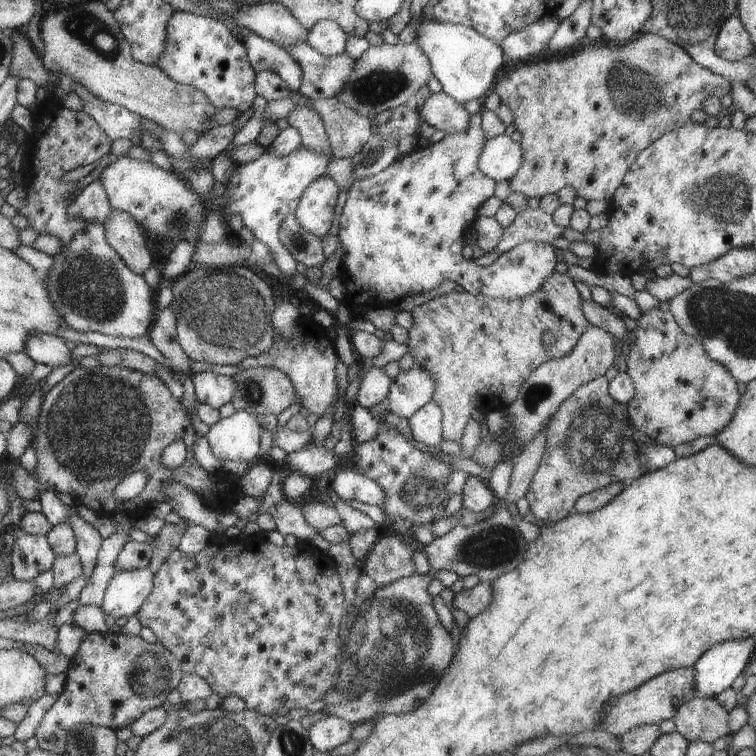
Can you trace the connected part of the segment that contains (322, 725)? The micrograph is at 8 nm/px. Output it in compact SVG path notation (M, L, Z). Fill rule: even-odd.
M329 715L310 728L311 744L316 751L329 752L350 741L350 734L356 728L350 721Z

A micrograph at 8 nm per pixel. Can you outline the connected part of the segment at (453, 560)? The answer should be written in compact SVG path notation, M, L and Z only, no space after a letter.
M508 507L473 526L456 526L423 549L435 572L448 570L463 578L473 574L480 581L490 584L501 575L515 570L527 557L527 543L518 527L518 520L510 515Z

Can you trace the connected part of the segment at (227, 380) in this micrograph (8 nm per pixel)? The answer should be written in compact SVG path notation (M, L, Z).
M206 370L192 376L196 399L200 403L219 409L231 402L237 385L232 377L226 377Z

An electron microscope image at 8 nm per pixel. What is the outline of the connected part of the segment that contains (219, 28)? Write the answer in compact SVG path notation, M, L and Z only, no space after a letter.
M176 11L167 27L167 48L158 66L175 82L204 92L218 109L231 107L243 113L255 103L255 79L244 43L222 21Z

